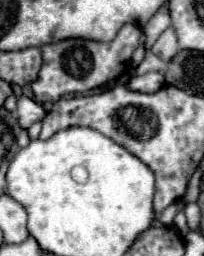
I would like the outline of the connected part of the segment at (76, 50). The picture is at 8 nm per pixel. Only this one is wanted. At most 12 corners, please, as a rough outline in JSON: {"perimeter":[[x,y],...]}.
{"perimeter":[[142,30],[42,46],[34,100],[56,102],[126,72]]}

